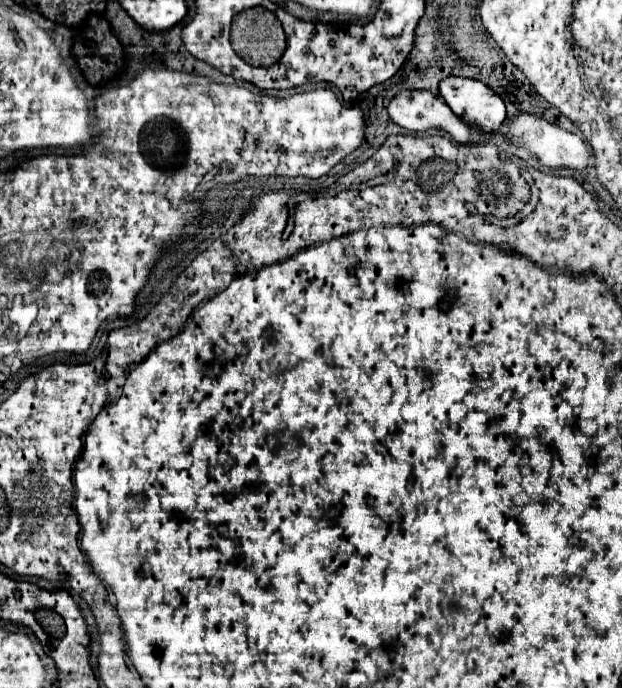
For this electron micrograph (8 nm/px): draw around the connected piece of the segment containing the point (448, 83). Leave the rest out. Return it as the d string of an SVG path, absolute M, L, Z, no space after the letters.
M442 79L440 97L444 97L448 107L464 117L468 125L476 125L482 131L496 131L506 119L506 107L500 95L476 79Z

